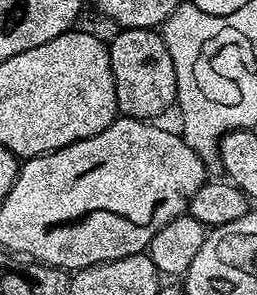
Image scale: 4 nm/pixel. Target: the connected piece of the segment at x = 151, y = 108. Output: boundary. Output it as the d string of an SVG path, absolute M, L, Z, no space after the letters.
M127 27L108 40L111 73L115 77L118 112L126 119L153 121L177 102L177 78L171 53L164 38L147 27Z

